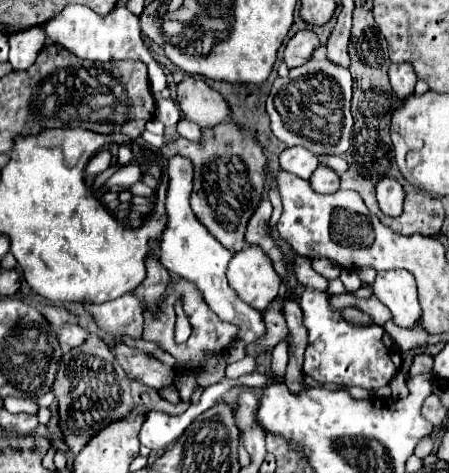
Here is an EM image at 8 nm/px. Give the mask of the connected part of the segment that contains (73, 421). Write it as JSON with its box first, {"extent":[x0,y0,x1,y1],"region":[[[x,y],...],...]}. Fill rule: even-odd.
{"extent":[53,335,189,455],"region":[[[89,335],[83,347],[73,349],[63,357],[63,365],[57,371],[57,379],[53,391],[59,399],[59,415],[61,415],[61,429],[65,435],[65,443],[69,445],[71,453],[77,455],[87,441],[101,431],[111,421],[121,419],[131,411],[163,411],[167,415],[181,415],[189,403],[179,401],[177,405],[165,401],[157,389],[143,389],[145,385],[137,385],[137,381],[129,381],[125,371],[121,369],[119,361],[115,359],[113,351],[97,337]],[[93,393],[101,393],[101,403],[91,403],[89,399],[95,397]]]}

